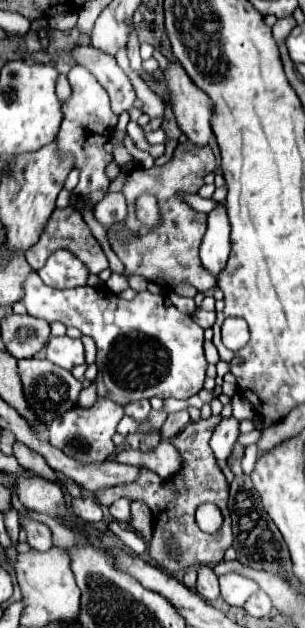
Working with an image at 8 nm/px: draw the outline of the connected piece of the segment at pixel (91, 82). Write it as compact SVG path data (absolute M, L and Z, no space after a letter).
M74 65L68 73L68 81L72 87L72 95L62 103L62 125L56 137L56 149L60 157L72 155L74 157L74 169L80 171L80 183L78 183L78 195L88 195L92 191L108 191L110 177L106 173L112 155L104 151L104 145L110 141L114 127L118 123L118 115L110 109L110 99L104 87L100 87L96 77L84 67Z

